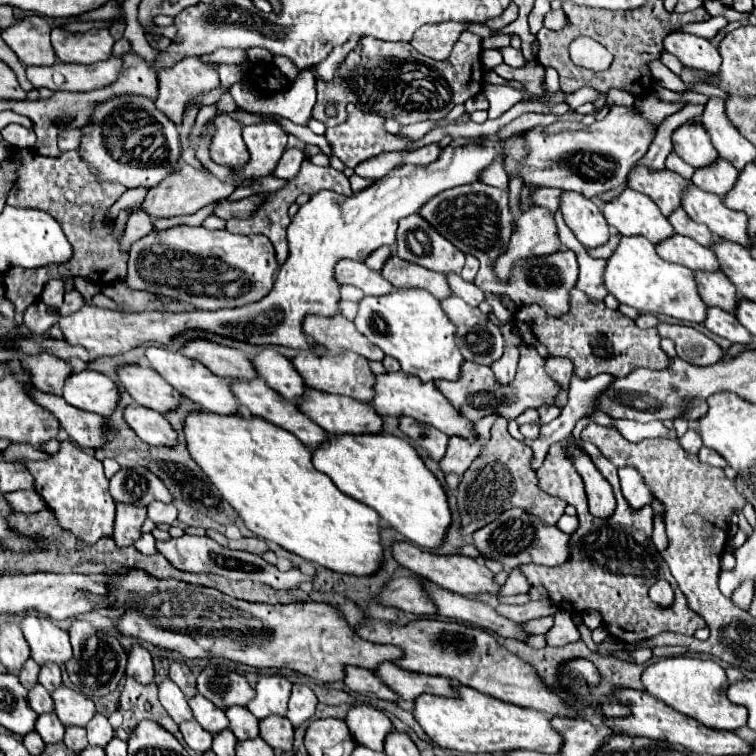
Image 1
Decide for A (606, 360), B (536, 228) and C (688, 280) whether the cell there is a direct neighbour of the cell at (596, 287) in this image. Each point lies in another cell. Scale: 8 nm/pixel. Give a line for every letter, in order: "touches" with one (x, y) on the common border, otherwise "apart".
A: touches (588, 294)
B: touches (557, 230)
C: touches (603, 278)

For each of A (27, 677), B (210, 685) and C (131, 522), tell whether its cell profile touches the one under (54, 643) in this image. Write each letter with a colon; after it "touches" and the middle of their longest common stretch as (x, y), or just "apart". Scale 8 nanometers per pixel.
A: touches (35, 661)
B: apart
C: apart

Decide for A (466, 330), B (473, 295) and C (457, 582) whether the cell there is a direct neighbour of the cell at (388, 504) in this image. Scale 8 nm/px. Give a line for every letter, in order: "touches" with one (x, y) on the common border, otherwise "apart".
A: apart
B: apart
C: touches (420, 546)

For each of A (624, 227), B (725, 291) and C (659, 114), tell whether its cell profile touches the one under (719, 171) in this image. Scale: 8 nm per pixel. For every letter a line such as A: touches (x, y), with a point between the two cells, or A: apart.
A: apart
B: apart
C: apart

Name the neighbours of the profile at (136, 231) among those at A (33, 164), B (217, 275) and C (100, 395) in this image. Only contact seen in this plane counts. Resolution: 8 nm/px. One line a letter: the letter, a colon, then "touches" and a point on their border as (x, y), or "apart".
A: touches (121, 242)
B: touches (140, 238)
C: apart

